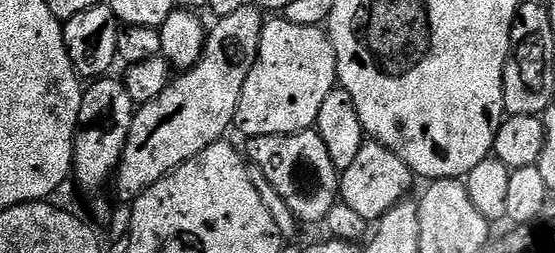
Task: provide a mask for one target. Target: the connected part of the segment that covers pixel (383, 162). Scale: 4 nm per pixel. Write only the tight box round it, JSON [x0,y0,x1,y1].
[339,139,415,222]

